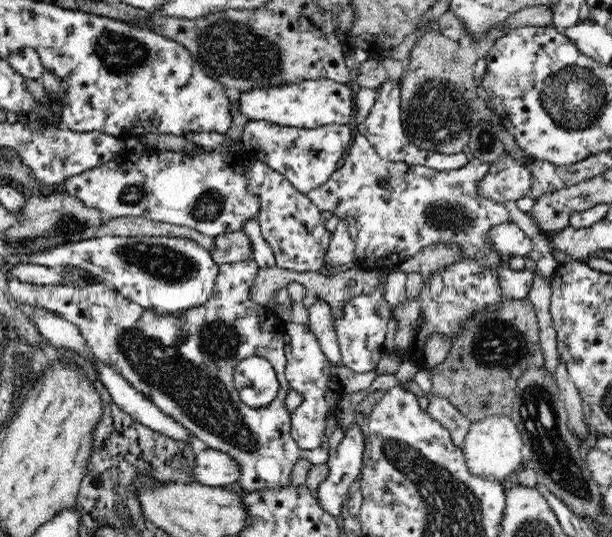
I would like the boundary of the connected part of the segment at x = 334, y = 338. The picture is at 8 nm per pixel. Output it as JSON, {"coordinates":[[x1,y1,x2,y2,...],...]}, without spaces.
{"coordinates":[[319,298,309,310,310,331,317,337,321,350,327,357,330,365,341,366,341,353,338,345,338,336,334,327,331,307,325,300]]}

